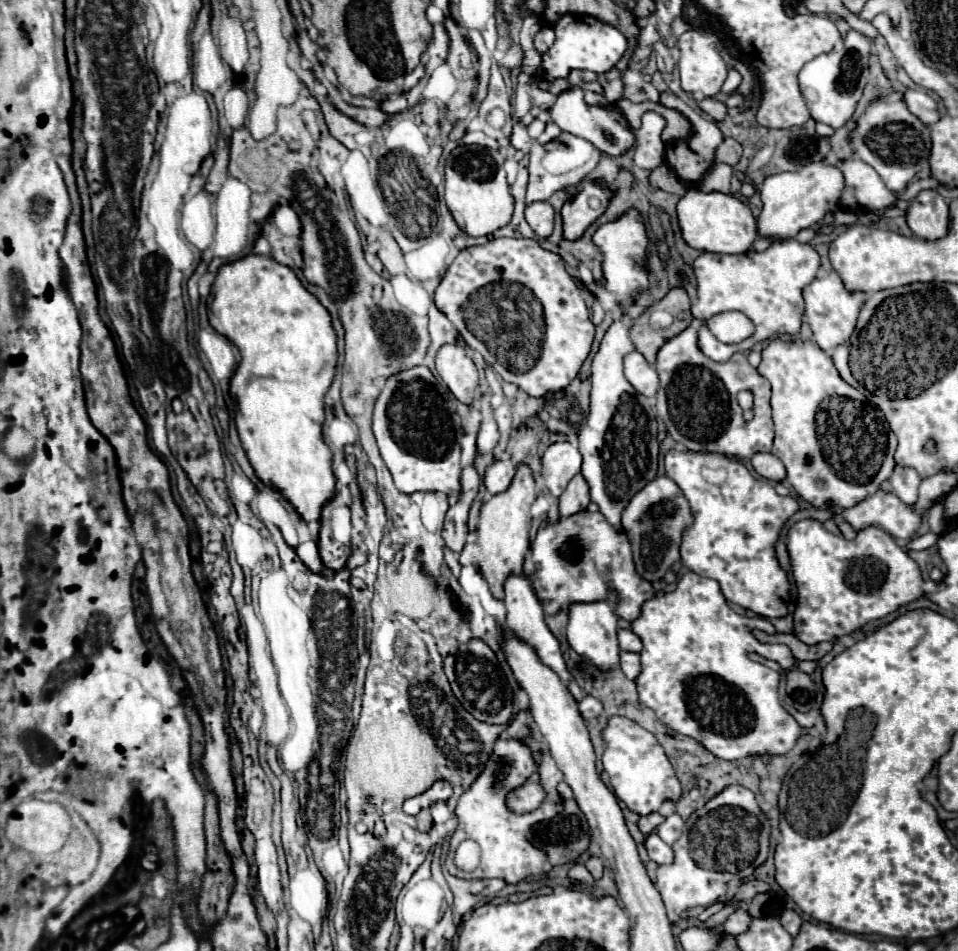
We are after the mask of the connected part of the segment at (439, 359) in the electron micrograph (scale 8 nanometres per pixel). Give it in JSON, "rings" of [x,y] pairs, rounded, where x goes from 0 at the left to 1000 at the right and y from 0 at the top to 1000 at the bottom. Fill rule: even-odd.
{"rings":[[[478,359],[466,361],[455,373],[455,390],[482,424],[493,424],[499,407],[499,390],[495,380],[486,373],[486,365]]]}

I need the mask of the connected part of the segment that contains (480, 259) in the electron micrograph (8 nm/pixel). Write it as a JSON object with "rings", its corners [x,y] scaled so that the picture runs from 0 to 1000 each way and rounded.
{"rings":[[[522,249],[507,258],[484,262],[455,304],[455,323],[466,329],[480,350],[491,352],[484,354],[486,361],[497,367],[526,401],[541,405],[553,417],[566,417],[572,411],[580,413],[595,405],[616,373],[622,350],[616,327],[605,312],[605,304],[591,274],[582,266],[564,260],[559,251],[547,249]]]}

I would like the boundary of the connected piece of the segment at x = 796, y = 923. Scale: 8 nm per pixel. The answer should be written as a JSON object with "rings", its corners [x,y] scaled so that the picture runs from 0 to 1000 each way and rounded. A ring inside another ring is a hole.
{"rings":[[[820,956],[820,960],[816,960],[814,968],[816,968],[818,977],[820,977],[825,983],[831,983],[831,981],[833,981],[833,977],[835,977],[835,973],[837,973],[835,962],[833,962],[831,958],[827,958],[827,956]]]}

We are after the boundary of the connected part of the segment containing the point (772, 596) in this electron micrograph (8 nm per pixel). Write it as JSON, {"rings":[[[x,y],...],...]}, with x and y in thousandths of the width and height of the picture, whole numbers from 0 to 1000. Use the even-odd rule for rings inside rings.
{"rings":[[[699,474],[693,483],[693,489],[695,489],[695,499],[704,504],[706,510],[712,514],[724,539],[724,550],[712,565],[712,575],[710,575],[712,594],[729,603],[731,607],[747,609],[752,613],[754,626],[760,632],[781,642],[787,642],[793,649],[823,647],[825,611],[823,611],[823,603],[812,592],[810,571],[814,567],[820,548],[835,535],[833,527],[827,523],[814,523],[802,506],[789,504],[772,485],[760,483],[756,478]]]}

